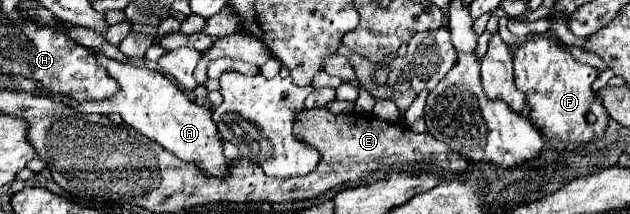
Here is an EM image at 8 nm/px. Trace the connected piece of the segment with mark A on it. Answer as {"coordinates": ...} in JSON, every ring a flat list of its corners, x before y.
{"coordinates":[[97,53,97,65,105,67,109,75,121,85,121,89,111,99,85,101,85,103,61,95,53,95,51,99,69,103,75,111,83,113,103,113,103,115,119,113,123,121,129,123,135,131,153,139,155,143,165,147,165,151,177,155,181,161,195,163,207,177,223,179,225,175,229,175,229,161,223,155,223,143,217,125,213,123,213,109,195,105,159,71,151,71,147,67,135,67,133,63,119,63,101,53]]}

